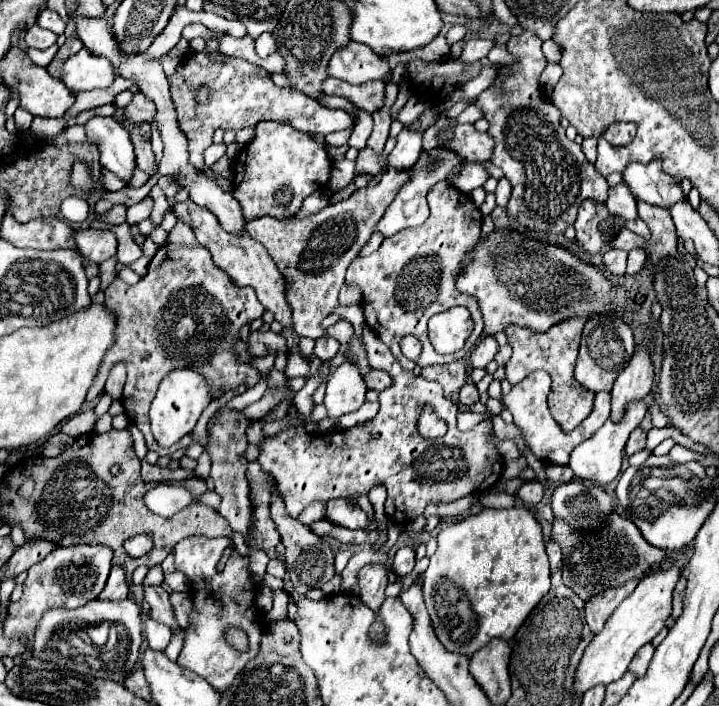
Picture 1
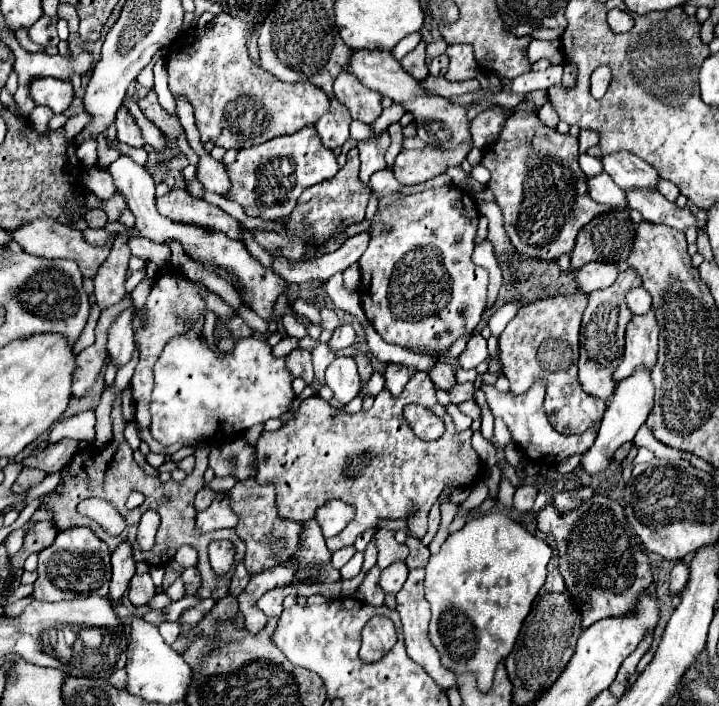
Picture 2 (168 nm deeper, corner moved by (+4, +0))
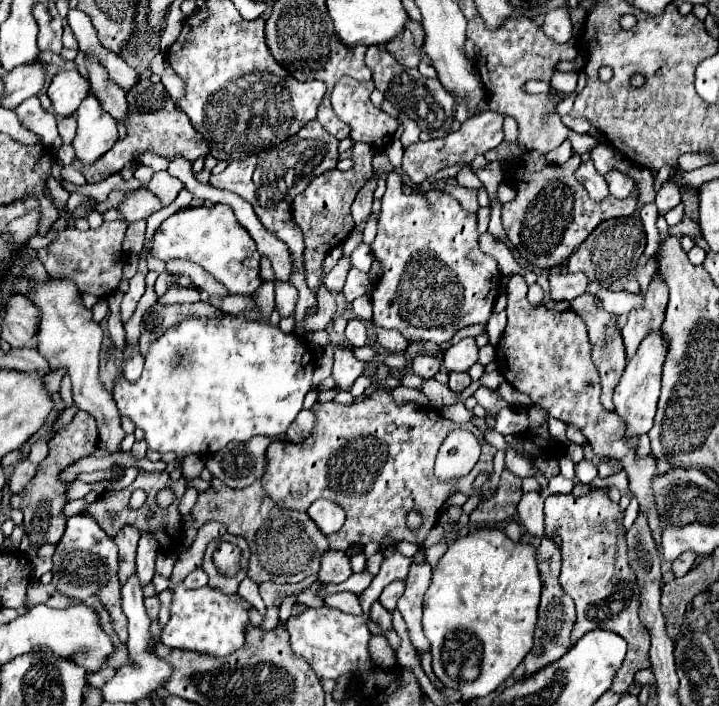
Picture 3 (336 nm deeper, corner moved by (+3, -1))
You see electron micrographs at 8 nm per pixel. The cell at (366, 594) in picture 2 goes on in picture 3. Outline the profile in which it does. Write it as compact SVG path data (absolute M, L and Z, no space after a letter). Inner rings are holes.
M378 601L372 605L370 619L382 629L382 633L388 633L392 629L392 615L388 611L384 611L384 607Z

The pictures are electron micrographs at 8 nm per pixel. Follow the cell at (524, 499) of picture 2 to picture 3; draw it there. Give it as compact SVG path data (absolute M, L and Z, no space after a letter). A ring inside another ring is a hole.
M524 493L518 503L520 523L532 537L546 537L544 533L544 497L540 493Z

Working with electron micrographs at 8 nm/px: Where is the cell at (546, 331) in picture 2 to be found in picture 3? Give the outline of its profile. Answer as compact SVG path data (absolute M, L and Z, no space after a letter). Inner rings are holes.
M508 275L508 325L500 337L496 363L502 377L520 393L530 395L532 403L542 405L552 417L578 427L594 453L618 459L628 473L632 495L646 507L648 523L654 541L660 545L660 513L656 511L656 499L652 495L652 479L658 473L656 459L652 455L638 457L638 437L624 439L624 421L614 411L604 411L600 405L600 375L590 357L590 341L586 325L574 311L550 311L546 305L530 305L524 293L526 281L520 275Z

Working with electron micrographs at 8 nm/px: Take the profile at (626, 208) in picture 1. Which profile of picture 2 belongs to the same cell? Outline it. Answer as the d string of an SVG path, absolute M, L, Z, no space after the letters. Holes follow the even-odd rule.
M605 172L595 176L595 178L589 178L589 194L599 204L607 204L607 206L613 206L617 210L627 208L625 190L615 186L615 182L611 182L611 176Z

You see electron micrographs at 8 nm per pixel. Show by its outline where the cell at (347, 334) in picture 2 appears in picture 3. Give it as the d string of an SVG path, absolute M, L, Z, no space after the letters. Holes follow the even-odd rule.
M350 319L348 321L348 327L346 327L346 341L352 345L352 347L362 347L366 345L366 327L360 319Z

